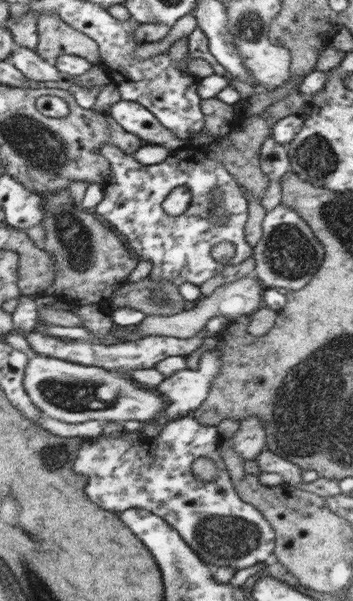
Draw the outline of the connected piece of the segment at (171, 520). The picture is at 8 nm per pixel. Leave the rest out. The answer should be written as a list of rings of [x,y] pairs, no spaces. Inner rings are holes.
[[[185,415],[165,423],[154,438],[129,440],[122,435],[83,439],[73,471],[87,475],[87,493],[103,509],[115,513],[134,508],[150,510],[174,527],[201,561],[214,568],[243,570],[274,554],[276,532],[259,510],[237,494],[221,458],[222,442],[217,426],[203,425],[193,415]],[[197,457],[213,460],[218,478],[205,482],[195,476],[192,463]]]

